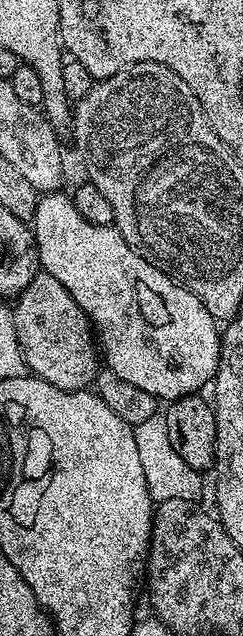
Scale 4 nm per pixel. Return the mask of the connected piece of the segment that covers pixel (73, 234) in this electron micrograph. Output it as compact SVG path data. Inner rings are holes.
M57 191L43 194L37 200L30 228L36 238L39 268L54 275L54 279L74 295L74 303L82 307L98 334L103 364L112 369L114 375L126 379L126 383L134 383L134 387L142 387L142 391L150 391L150 395L157 399L164 400L165 397L168 403L178 397L199 394L200 388L215 378L222 336L216 318L202 307L198 295L135 253L115 227L86 223L86 219L78 215L78 207L74 207L71 196Z

